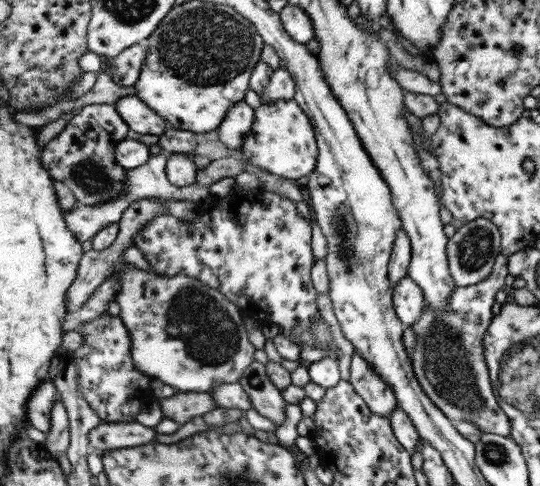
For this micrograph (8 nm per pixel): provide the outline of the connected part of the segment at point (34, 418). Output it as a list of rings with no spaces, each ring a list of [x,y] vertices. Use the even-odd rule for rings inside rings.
[[[41,380],[41,384],[37,386],[28,403],[25,404],[26,420],[32,428],[46,433],[50,426],[50,411],[54,406],[52,398],[54,398],[55,385],[51,380]]]

